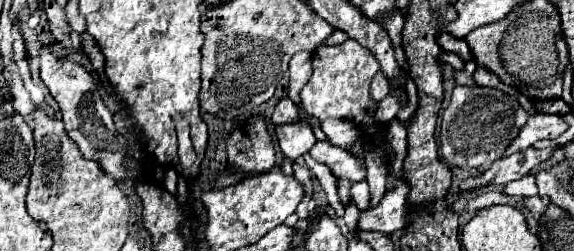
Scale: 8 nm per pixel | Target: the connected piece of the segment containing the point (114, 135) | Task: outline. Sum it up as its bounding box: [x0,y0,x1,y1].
[40,43,126,179]

